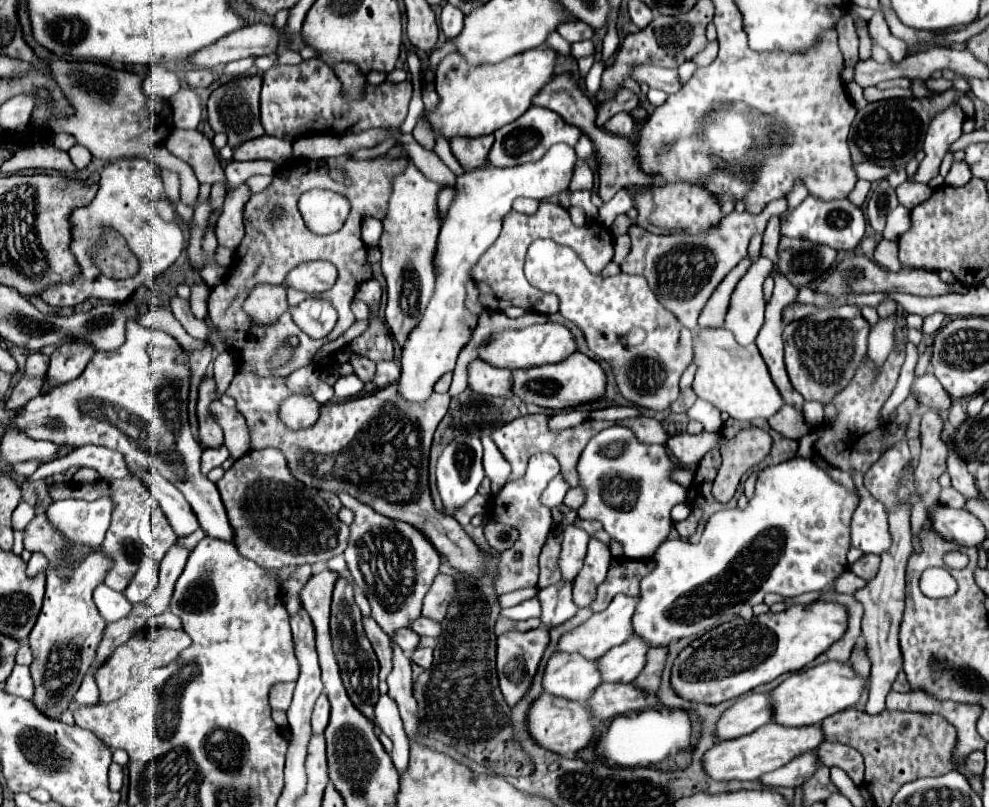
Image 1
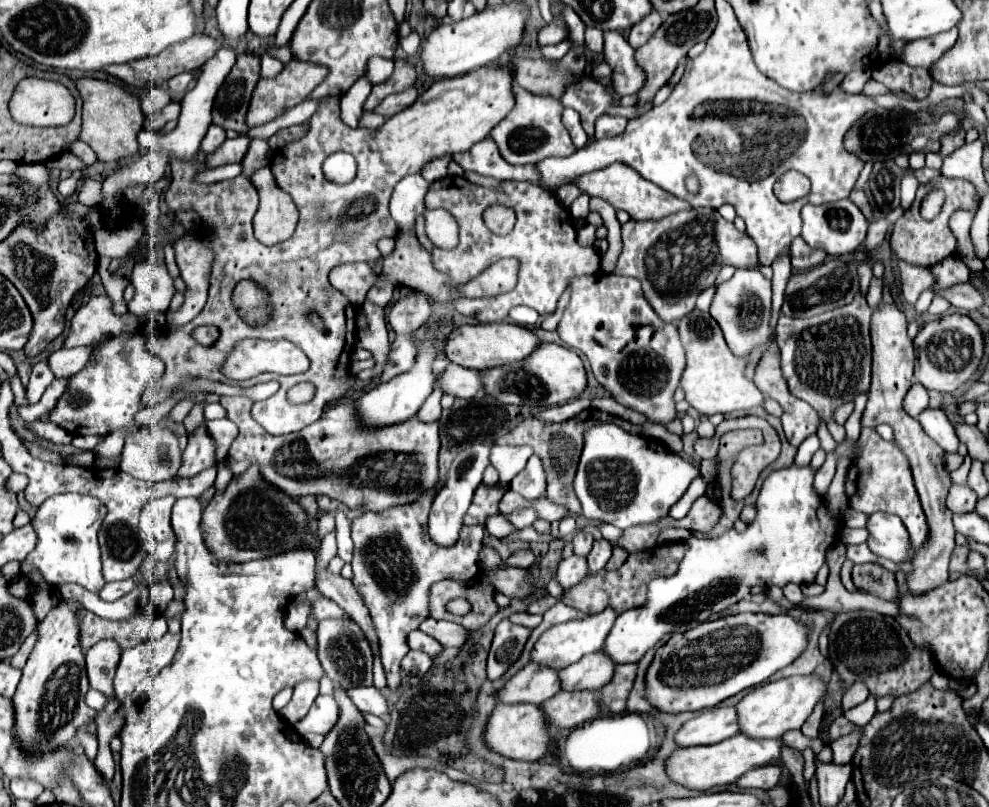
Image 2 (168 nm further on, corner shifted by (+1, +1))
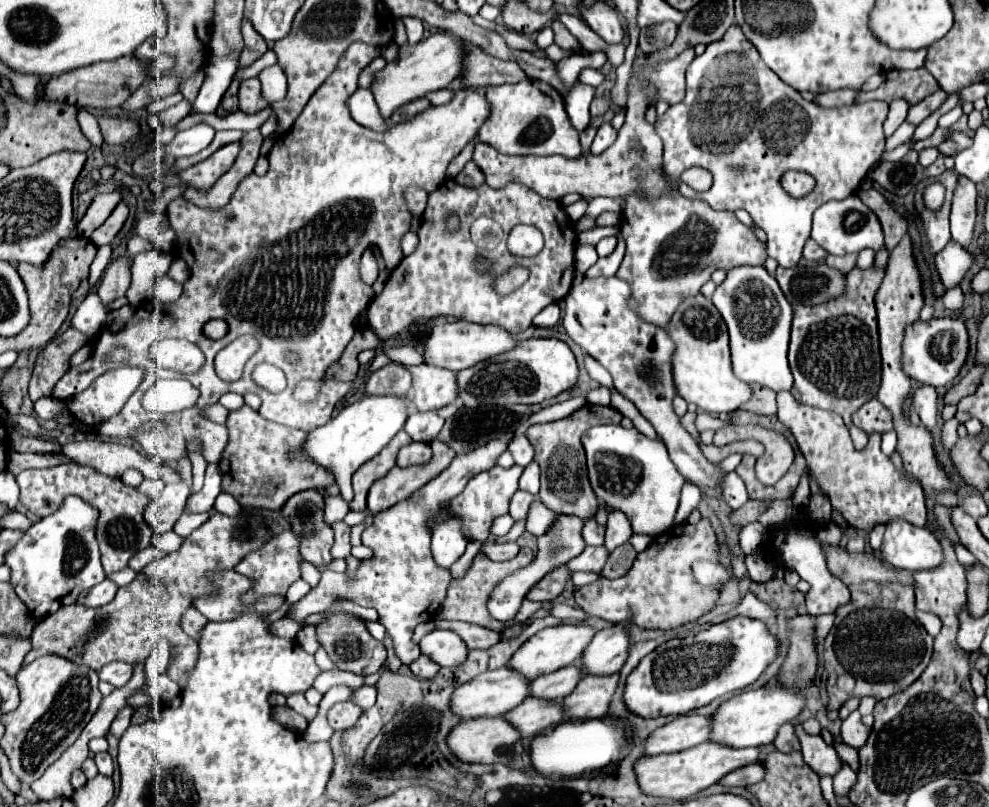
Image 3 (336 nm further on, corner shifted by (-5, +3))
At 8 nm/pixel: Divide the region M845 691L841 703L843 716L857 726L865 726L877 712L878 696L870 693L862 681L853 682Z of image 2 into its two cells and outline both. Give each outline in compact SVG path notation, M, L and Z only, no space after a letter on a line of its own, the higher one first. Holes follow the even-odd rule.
M862 681L853 682L850 688L845 689L844 698L842 699L842 711L854 708L854 706L859 706L862 702L867 700L868 695L870 695L868 686Z
M870 693L865 702L844 711L843 716L850 722L857 724L857 726L865 726L869 720L872 720L874 714L877 712L877 701L878 696Z

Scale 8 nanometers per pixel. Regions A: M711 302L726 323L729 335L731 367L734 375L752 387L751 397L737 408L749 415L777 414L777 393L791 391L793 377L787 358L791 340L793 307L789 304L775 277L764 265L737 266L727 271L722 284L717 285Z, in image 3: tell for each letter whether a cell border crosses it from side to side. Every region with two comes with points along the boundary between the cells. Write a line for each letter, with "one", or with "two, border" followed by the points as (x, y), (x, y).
A: two, border (751, 385), (758, 384), (776, 393)

